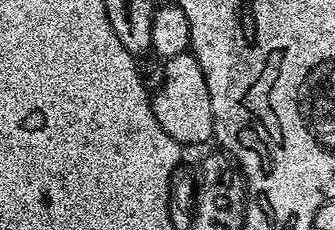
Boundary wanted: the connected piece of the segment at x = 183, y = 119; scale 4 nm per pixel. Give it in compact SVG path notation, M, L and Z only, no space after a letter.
M192 53L179 54L167 59L164 66L164 86L151 95L152 111L162 124L162 132L179 142L181 147L196 146L199 142L212 142L214 135L214 108L210 108L210 88L206 88L206 76Z

